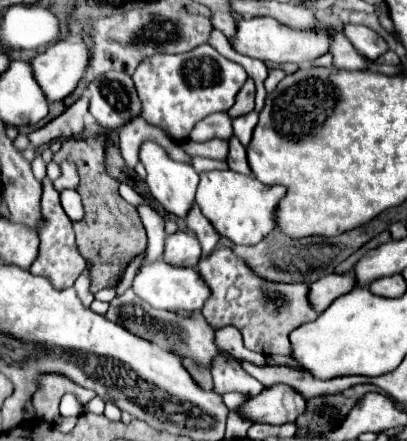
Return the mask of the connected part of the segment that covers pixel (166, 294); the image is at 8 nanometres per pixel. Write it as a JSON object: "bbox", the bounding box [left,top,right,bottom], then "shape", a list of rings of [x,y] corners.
{"bbox":[132,260,210,310],"shape":[[[156,260],[152,264],[146,264],[134,278],[132,290],[146,300],[150,306],[154,308],[162,308],[162,310],[202,310],[204,302],[210,298],[210,288],[206,286],[206,282],[200,278],[198,270],[194,268],[180,268],[180,266],[172,266],[164,260]]]}

